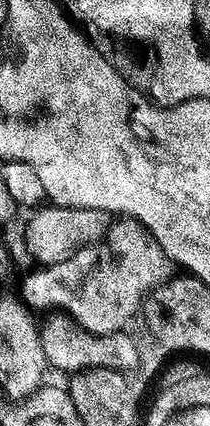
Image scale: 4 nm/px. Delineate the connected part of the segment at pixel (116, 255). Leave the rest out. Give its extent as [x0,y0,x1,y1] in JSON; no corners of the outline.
[21,216,172,334]

